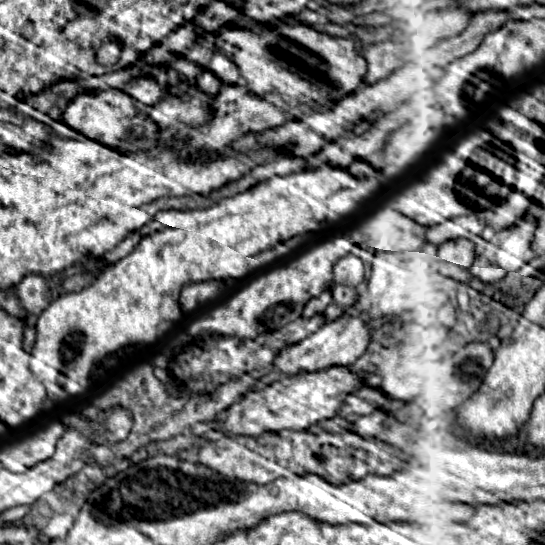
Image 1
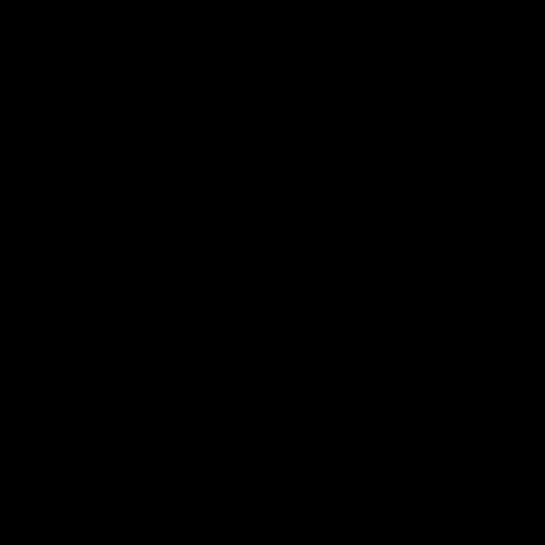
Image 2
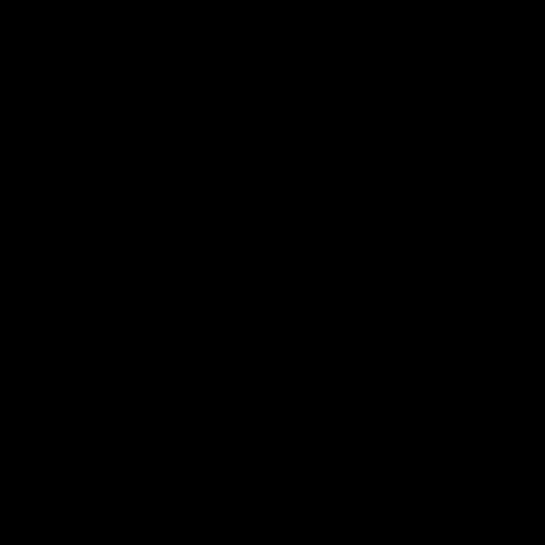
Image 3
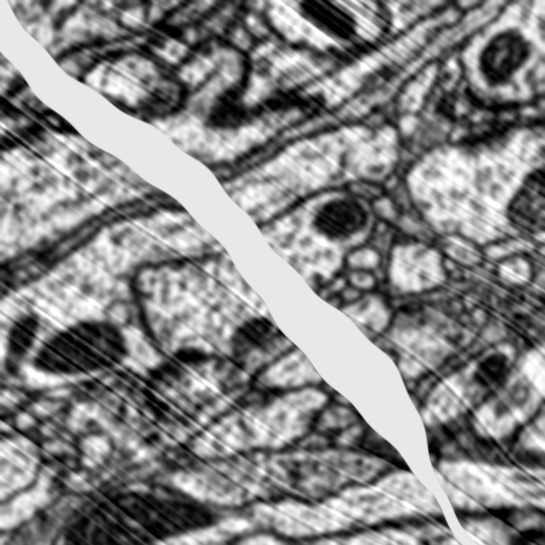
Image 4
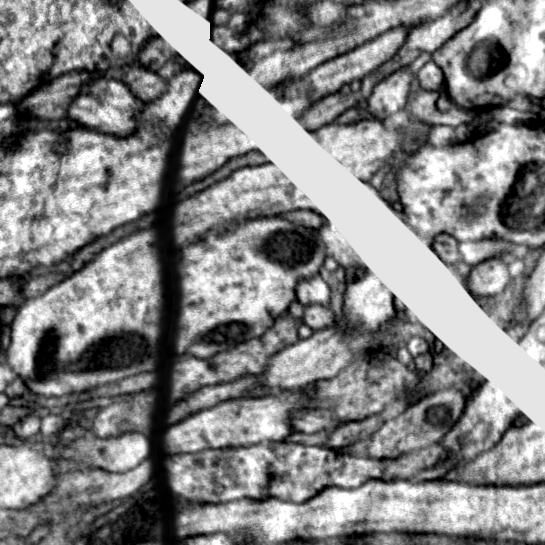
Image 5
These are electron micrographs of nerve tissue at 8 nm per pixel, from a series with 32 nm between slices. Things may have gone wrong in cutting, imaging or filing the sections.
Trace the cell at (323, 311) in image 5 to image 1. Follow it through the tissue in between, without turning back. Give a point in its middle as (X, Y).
(341, 296)

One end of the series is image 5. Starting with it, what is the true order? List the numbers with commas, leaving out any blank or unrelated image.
5, 4, 1

